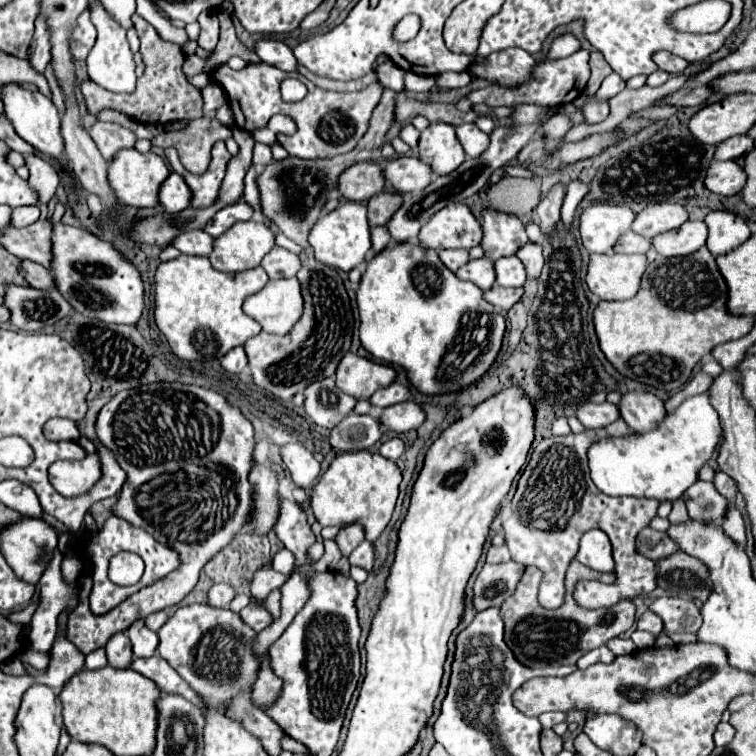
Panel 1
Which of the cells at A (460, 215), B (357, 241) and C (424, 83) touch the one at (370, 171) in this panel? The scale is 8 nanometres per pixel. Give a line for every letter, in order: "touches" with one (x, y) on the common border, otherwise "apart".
A: apart
B: touches (355, 201)
C: apart

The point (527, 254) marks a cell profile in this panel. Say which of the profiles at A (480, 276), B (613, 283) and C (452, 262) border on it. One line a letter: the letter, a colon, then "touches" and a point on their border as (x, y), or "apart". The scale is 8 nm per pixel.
A: apart
B: apart
C: apart

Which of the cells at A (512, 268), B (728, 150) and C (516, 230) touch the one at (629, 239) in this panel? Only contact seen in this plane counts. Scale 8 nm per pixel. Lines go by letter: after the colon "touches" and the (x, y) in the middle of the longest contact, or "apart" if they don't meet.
A: apart
B: apart
C: apart

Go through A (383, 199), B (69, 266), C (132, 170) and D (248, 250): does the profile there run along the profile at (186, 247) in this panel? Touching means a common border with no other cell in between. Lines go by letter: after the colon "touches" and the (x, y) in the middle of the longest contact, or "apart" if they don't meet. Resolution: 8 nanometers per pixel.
A: apart
B: apart
C: apart
D: touches (212, 248)

